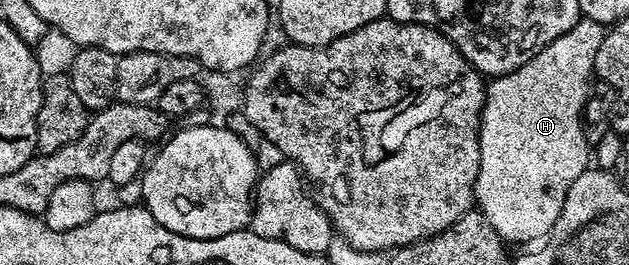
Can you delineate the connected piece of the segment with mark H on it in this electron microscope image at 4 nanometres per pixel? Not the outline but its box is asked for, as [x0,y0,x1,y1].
[475,17,604,242]

